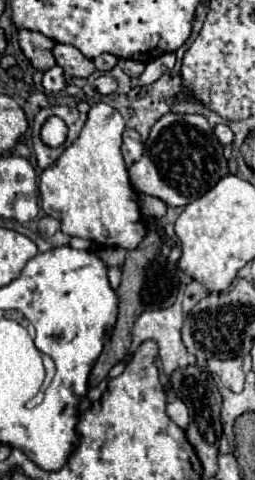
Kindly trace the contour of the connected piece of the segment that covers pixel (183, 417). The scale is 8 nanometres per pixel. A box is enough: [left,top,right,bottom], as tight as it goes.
[167,398,189,430]

